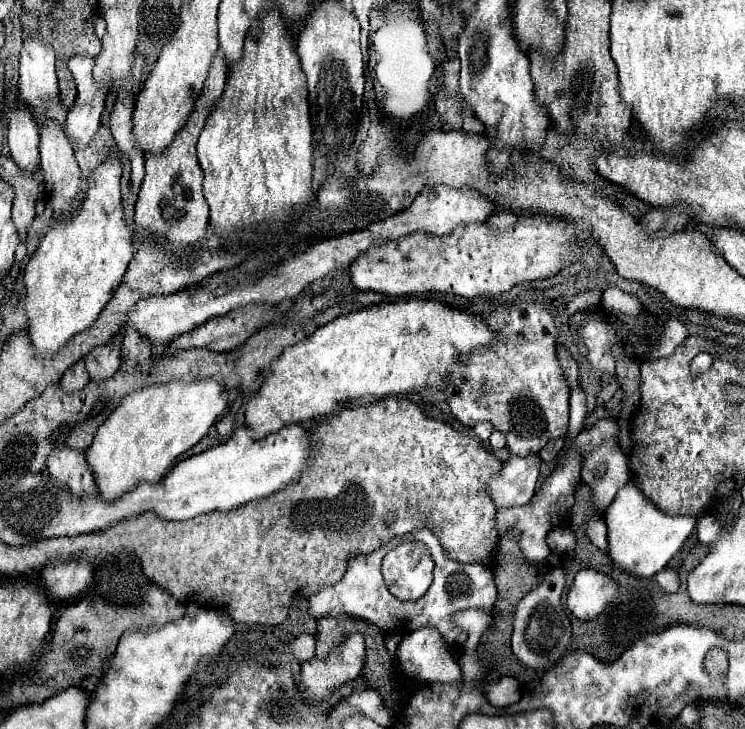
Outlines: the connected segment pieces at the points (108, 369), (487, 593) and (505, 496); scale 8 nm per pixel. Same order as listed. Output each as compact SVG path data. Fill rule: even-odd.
M104 344L94 348L86 358L86 370L90 372L92 380L104 380L112 378L120 368L120 348L116 344Z
M416 530L412 532L414 540L422 540L432 554L434 560L434 582L430 586L430 590L414 600L414 602L402 602L398 598L394 598L388 590L388 586L382 580L380 574L380 562L382 562L382 548L374 550L372 554L360 554L348 560L348 568L346 574L342 576L342 580L338 580L332 586L324 586L320 592L310 596L310 604L308 604L308 612L312 618L322 618L322 616L356 616L362 620L368 620L372 624L376 624L378 628L384 630L394 630L394 628L422 628L422 626L432 626L436 628L444 640L448 644L460 646L466 642L466 632L456 628L454 624L454 614L460 610L468 610L468 608L482 608L482 610L490 610L498 598L496 592L496 584L494 584L494 574L484 568L482 564L460 564L450 560L444 550L442 544L438 542L438 538L428 530Z
M510 456L502 464L500 472L496 472L486 486L496 510L530 504L536 490L538 470L540 470L538 456L526 456L526 458Z

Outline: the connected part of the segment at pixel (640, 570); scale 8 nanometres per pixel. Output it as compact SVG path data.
M632 480L618 490L604 520L608 526L608 556L612 564L638 578L654 578L656 572L666 568L668 560L682 548L696 526L696 516L672 516L656 508Z

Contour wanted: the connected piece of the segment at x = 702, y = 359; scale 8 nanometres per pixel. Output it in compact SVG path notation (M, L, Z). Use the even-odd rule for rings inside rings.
M698 352L698 356L695 356L690 364L691 371L694 375L702 374L712 366L712 362L714 362L714 354L710 354L710 352Z

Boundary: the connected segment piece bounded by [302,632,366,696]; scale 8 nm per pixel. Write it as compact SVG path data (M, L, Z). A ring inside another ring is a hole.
M354 632L346 636L346 640L336 648L336 652L326 658L312 658L302 664L302 684L316 696L324 696L346 684L348 680L356 680L362 672L366 658L364 636Z

